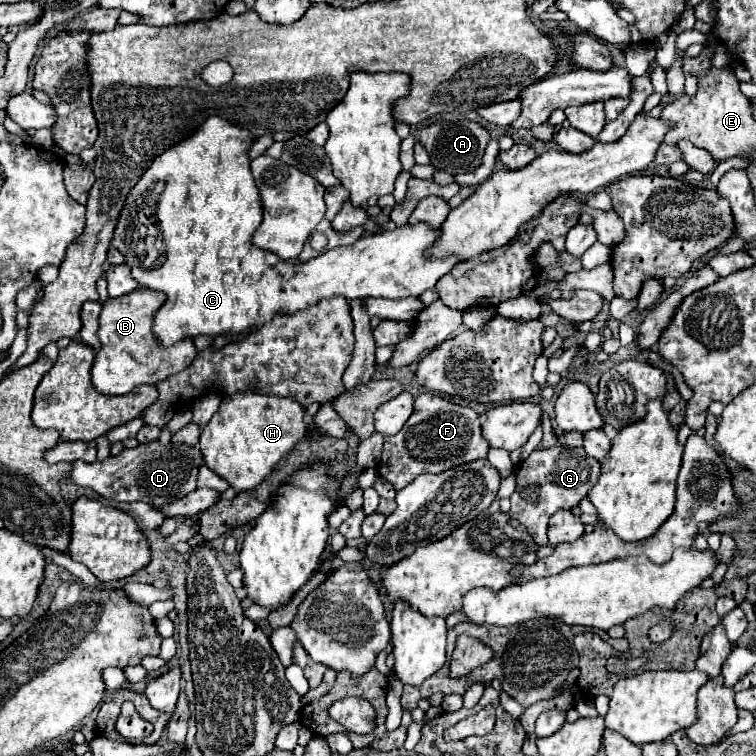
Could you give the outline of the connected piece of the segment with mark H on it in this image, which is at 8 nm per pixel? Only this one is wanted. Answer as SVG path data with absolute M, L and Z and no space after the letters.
M238 394L222 400L218 412L202 428L198 446L204 456L204 464L218 476L224 476L230 488L240 494L254 490L262 480L266 480L280 460L284 460L294 446L304 440L306 432L304 410L290 396Z

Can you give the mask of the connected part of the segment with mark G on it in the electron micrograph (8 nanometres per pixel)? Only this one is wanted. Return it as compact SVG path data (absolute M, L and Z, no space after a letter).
M552 446L544 450L538 448L516 468L516 490L510 496L512 502L510 518L526 526L526 530L530 532L530 536L534 536L534 542L538 546L546 546L548 518L556 510L574 508L596 484L598 474L600 474L598 460L586 456L584 448L566 448L566 446Z

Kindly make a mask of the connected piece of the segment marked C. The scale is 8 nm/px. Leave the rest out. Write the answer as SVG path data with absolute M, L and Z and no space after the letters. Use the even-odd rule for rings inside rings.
M210 116L190 138L170 146L164 154L160 154L128 194L114 230L112 246L124 254L126 264L132 268L132 276L140 286L166 294L166 302L154 314L152 322L154 338L162 348L202 334L210 338L242 338L268 324L276 314L294 314L298 310L306 310L318 304L322 298L344 296L348 300L356 300L368 296L418 296L432 288L438 278L448 274L458 264L454 256L442 260L424 260L424 252L428 246L432 246L438 232L426 224L406 224L382 234L364 236L350 246L332 248L310 260L286 262L286 274L280 274L276 270L280 258L274 252L264 252L252 244L252 234L262 222L262 202L250 172L250 160L246 156L252 140L254 138L248 130L234 126L224 118ZM154 180L162 180L162 184L166 184L166 188L162 188L162 196L158 196L158 212L154 212L154 220L150 220L150 224L134 224L134 200L138 200L138 196L142 196L142 192L146 192Z

